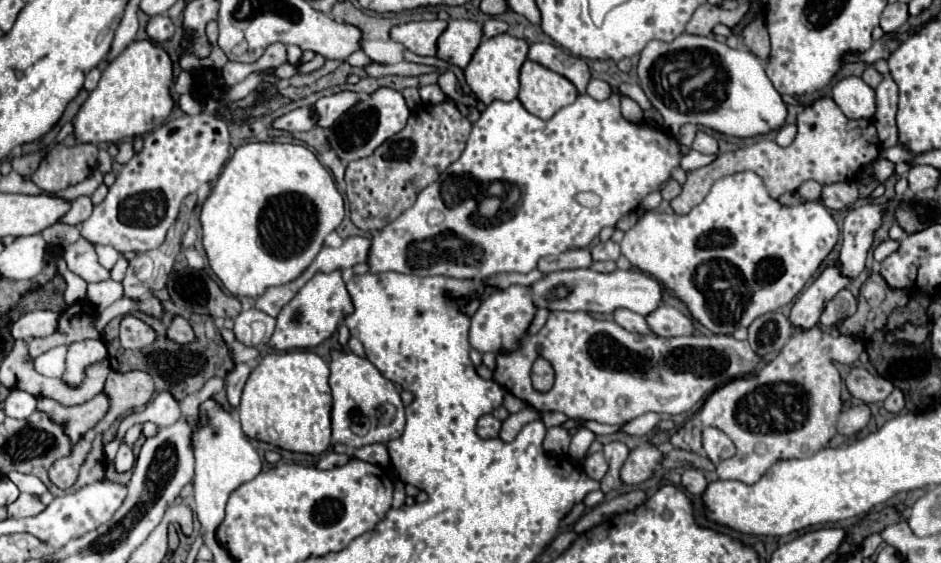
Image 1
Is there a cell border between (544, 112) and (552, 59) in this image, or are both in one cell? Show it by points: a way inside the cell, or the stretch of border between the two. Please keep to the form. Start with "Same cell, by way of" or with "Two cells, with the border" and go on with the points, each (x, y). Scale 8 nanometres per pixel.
Two cells, with the border (527, 59), (531, 59), (543, 65), (546, 69), (551, 69), (569, 79), (576, 86), (579, 94)

